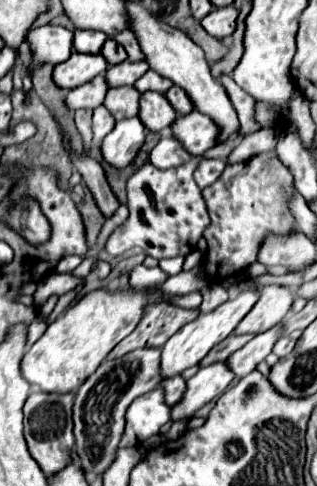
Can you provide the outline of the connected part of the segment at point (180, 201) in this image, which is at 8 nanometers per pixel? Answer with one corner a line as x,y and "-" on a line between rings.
240,130
230,138
230,142
222,142
202,156
190,158
186,164
158,170
150,162
146,162
130,180
128,180
128,208
130,216
128,220
114,230
114,234
106,242
106,250
114,256
124,254
130,248
140,248
152,258
172,258
172,256
186,256
196,248
196,242
200,240
204,228
210,224
206,204
202,198
200,188
194,182
194,170
202,158
222,158
226,160
230,152
236,148
238,140
242,138

